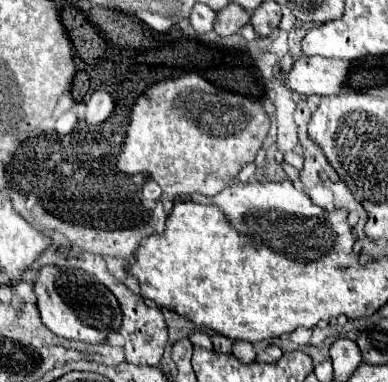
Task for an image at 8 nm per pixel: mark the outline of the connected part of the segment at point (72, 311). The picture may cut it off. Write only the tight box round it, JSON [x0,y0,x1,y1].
[33,267,123,345]

